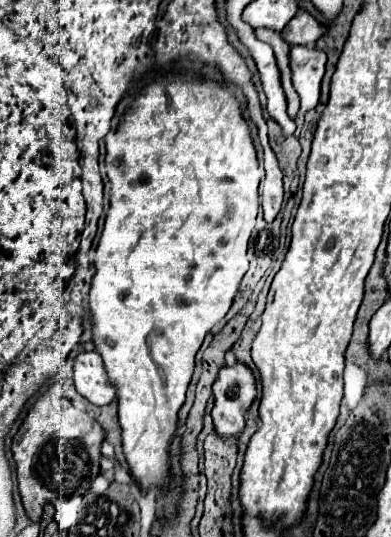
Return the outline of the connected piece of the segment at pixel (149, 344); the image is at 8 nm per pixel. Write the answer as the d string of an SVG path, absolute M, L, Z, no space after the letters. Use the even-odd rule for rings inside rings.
M184 71L184 73L168 73L168 75L156 75L150 85L146 85L128 105L124 111L124 117L120 119L118 127L114 133L106 137L106 175L112 183L110 191L110 207L106 213L106 223L104 231L96 249L96 275L92 279L92 289L90 289L90 313L92 313L92 323L94 323L94 343L96 351L102 355L106 373L114 381L118 389L118 417L122 425L122 445L124 445L124 455L126 461L132 469L132 475L148 489L162 489L168 485L168 469L170 469L170 459L168 459L168 447L170 439L176 431L178 423L178 409L184 403L186 387L190 383L192 371L194 371L194 355L198 353L204 335L228 313L232 299L238 291L238 285L248 271L248 239L256 223L256 213L258 213L258 183L260 183L260 167L258 167L258 157L256 149L252 143L250 127L242 115L240 103L234 97L234 93L226 87L220 85L218 81L204 79L198 73Z

